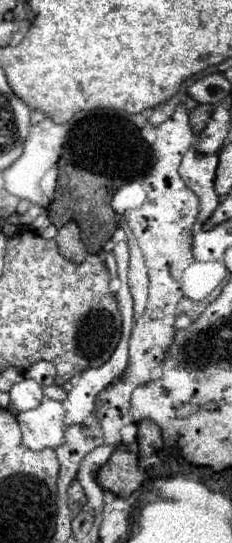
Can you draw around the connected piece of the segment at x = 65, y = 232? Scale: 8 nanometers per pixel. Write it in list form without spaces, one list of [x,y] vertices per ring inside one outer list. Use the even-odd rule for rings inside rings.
[[[71,220],[69,224],[65,224],[59,232],[57,232],[57,246],[59,246],[59,254],[65,256],[67,260],[75,262],[75,264],[81,264],[85,258],[87,258],[87,250],[81,242],[81,236],[79,236],[79,226],[75,220]]]

